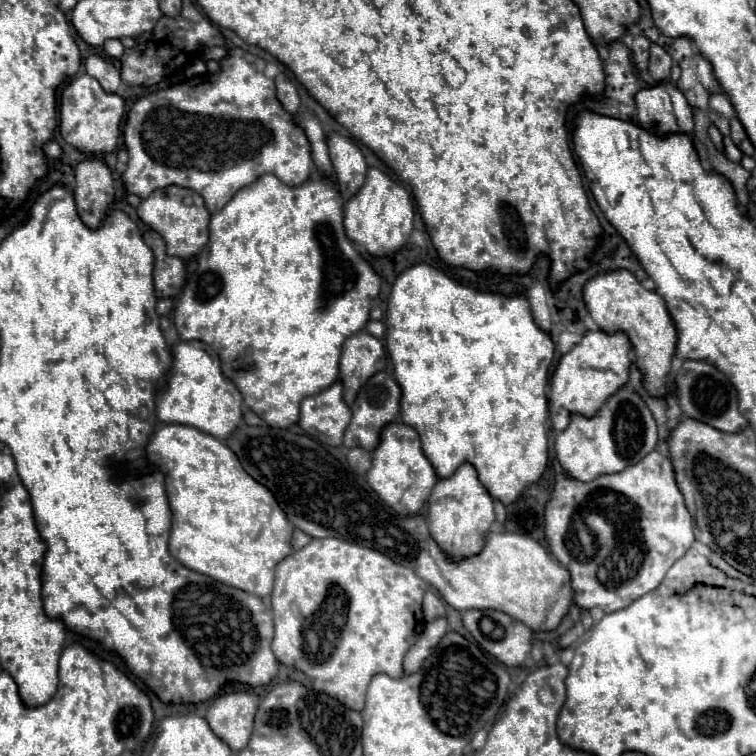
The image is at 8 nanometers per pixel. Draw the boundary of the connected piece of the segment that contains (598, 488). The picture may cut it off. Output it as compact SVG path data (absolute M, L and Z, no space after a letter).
M653 450L637 464L615 474L603 474L591 482L575 480L569 474L557 474L555 488L545 504L545 540L555 560L571 574L573 604L583 610L601 608L603 612L615 612L655 590L667 570L691 548L695 534L693 518L675 484L669 456Z

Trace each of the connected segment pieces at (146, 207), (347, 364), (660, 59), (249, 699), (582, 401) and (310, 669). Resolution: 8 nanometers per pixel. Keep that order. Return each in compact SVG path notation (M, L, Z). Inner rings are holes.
M167 186L167 188L155 190L149 198L145 198L139 204L137 214L147 226L151 226L163 236L169 256L177 256L185 260L199 254L201 248L207 244L211 214L205 208L203 198L195 190L181 188L181 186Z
M359 330L357 334L345 340L341 352L341 382L345 382L343 398L351 404L357 396L357 390L375 374L381 372L387 364L383 344L371 336L367 330Z
M651 44L651 58L649 58L649 74L655 82L669 78L671 74L671 56L659 46Z
M233 690L217 696L209 710L209 726L233 746L233 752L247 746L249 736L253 732L253 718L259 706L259 696L245 692L245 690Z
M585 332L581 342L575 344L575 348L565 354L551 378L551 396L549 396L549 412L551 412L551 426L553 430L561 432L569 424L569 414L573 410L581 410L581 414L593 414L617 386L623 386L629 378L629 366L631 366L631 342L625 332Z
M313 538L301 550L285 556L275 568L275 584L271 592L275 638L273 654L285 666L295 666L313 680L315 690L325 690L331 698L345 702L351 710L363 710L365 690L379 672L401 678L403 656L423 632L425 618L421 612L423 594L429 590L413 570L397 566L385 554L357 546L339 538Z

